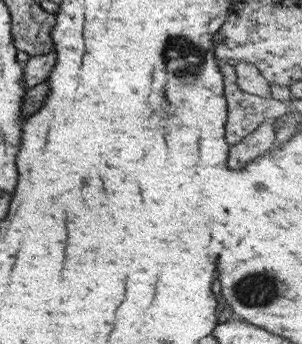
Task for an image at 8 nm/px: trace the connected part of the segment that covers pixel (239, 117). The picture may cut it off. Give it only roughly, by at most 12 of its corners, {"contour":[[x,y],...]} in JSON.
{"contour":[[234,62],[220,66],[232,147],[272,114],[266,99],[238,88]]}

